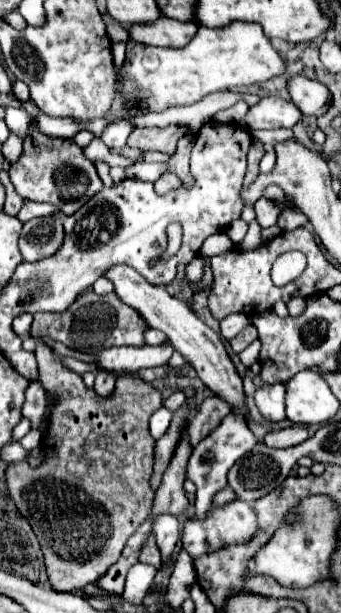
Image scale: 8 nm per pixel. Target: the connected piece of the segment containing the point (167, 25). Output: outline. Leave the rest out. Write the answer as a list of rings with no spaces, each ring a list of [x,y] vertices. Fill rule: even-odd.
[[[170,17],[160,19],[160,23],[150,25],[136,25],[130,29],[130,37],[144,45],[154,47],[186,47],[190,39],[196,35],[198,25],[196,23],[182,23]]]

